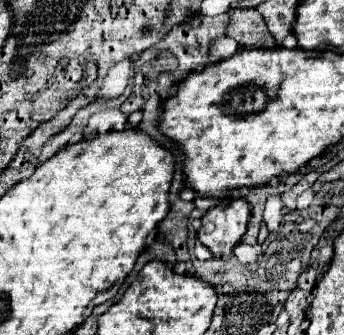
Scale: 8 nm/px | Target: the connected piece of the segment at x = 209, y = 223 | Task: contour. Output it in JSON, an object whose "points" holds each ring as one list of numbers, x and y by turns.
{"points":[[237,198,237,200,231,200,229,204,215,206,213,210,209,210,201,218,201,230,197,232,197,236,201,244,213,252,213,256,229,256,233,246,237,246,243,234,247,232,247,222,249,222,249,204,243,198]]}

